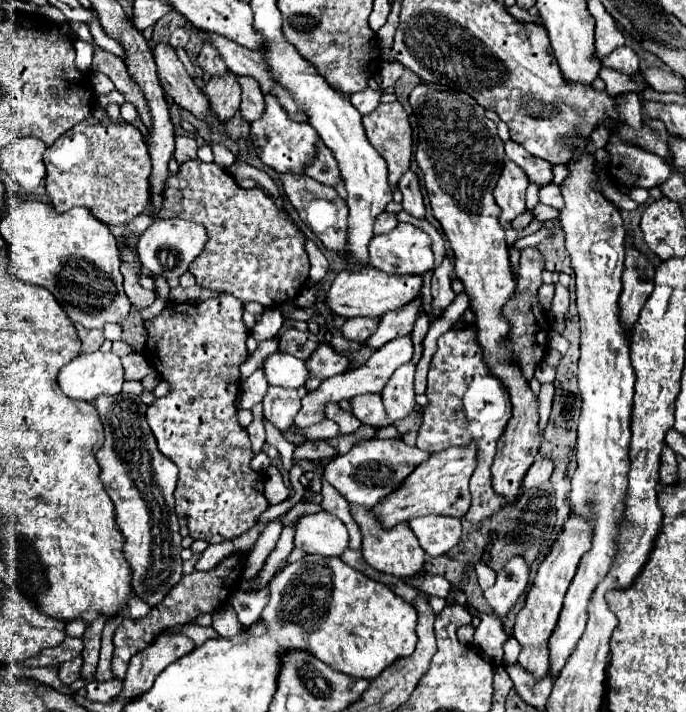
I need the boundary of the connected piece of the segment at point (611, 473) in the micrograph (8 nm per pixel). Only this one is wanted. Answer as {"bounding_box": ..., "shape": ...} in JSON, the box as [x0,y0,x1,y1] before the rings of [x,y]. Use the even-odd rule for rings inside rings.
{"bounding_box":[549,127,635,675],"shape":[[[573,127],[573,133],[561,137],[563,145],[573,147],[573,157],[565,165],[569,175],[561,183],[565,205],[559,225],[565,231],[565,247],[577,277],[577,309],[581,317],[581,357],[579,391],[583,399],[577,435],[577,471],[571,479],[571,511],[593,523],[591,549],[579,561],[577,573],[565,595],[559,623],[549,639],[551,675],[559,675],[569,653],[575,649],[587,623],[587,605],[597,585],[607,577],[611,561],[617,555],[617,535],[625,515],[627,475],[631,469],[631,407],[635,373],[629,359],[629,341],[619,323],[617,299],[621,293],[621,275],[625,261],[625,227],[621,211],[599,189],[595,173],[595,155],[587,153],[589,139]]]}

